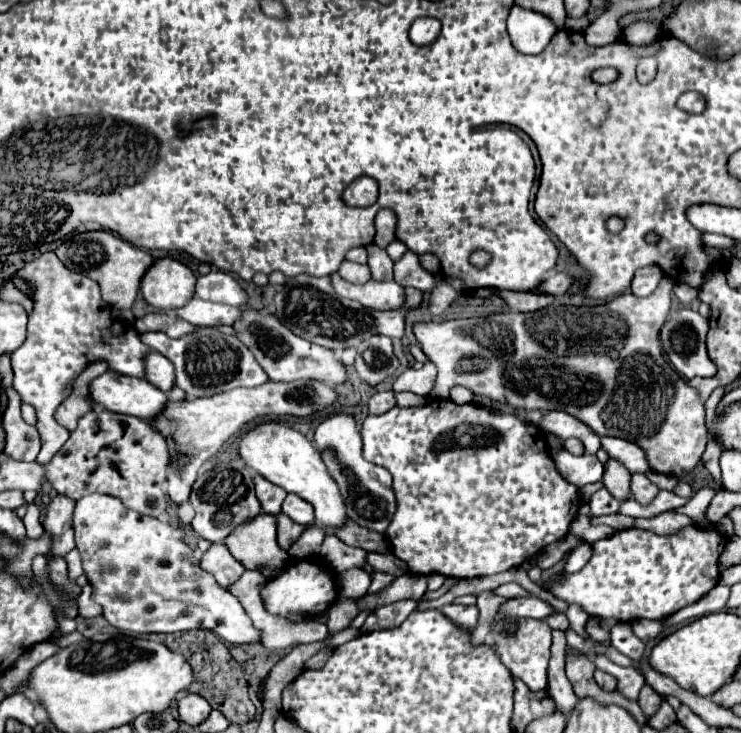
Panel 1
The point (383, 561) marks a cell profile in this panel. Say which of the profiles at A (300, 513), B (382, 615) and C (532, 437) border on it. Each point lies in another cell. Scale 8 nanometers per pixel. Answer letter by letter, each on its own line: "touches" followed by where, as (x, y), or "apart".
A: apart
B: apart
C: touches (400, 559)

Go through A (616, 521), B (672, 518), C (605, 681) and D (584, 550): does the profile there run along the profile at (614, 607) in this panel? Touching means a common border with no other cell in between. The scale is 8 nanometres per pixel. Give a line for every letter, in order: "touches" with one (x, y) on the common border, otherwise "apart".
A: touches (624, 528)
B: touches (662, 534)
C: apart
D: touches (585, 565)

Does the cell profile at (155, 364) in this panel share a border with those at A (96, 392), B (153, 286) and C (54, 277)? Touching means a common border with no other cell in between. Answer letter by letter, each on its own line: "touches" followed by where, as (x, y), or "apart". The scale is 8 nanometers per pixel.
A: touches (155, 386)
B: apart
C: touches (144, 363)

